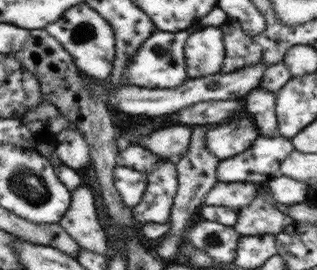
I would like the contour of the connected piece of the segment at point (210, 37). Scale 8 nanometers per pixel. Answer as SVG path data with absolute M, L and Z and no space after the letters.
M205 26L191 33L184 47L188 77L205 77L218 73L225 56L223 31L217 26Z

